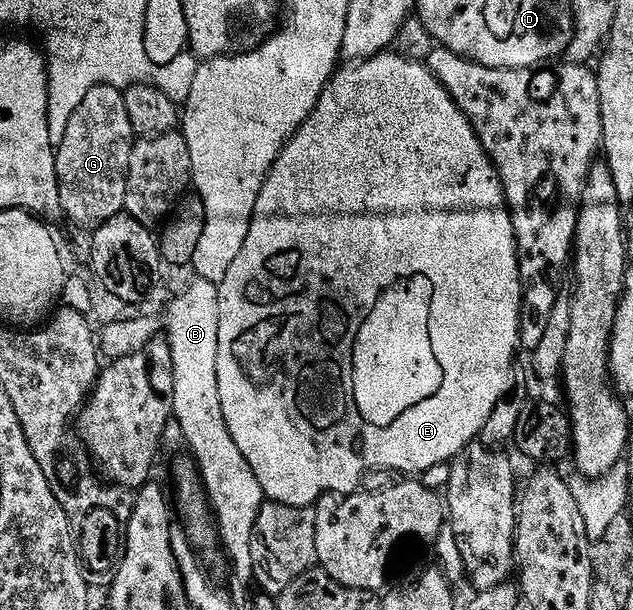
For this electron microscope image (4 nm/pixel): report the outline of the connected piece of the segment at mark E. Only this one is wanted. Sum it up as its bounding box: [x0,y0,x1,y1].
[216,50,522,508]

